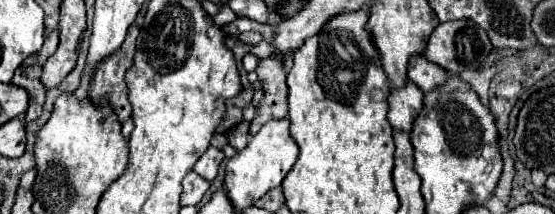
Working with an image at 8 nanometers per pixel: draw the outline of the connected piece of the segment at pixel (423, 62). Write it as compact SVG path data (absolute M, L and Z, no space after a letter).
M412 55L408 63L408 79L414 81L426 93L446 81L446 71L436 63L430 63L422 55Z

